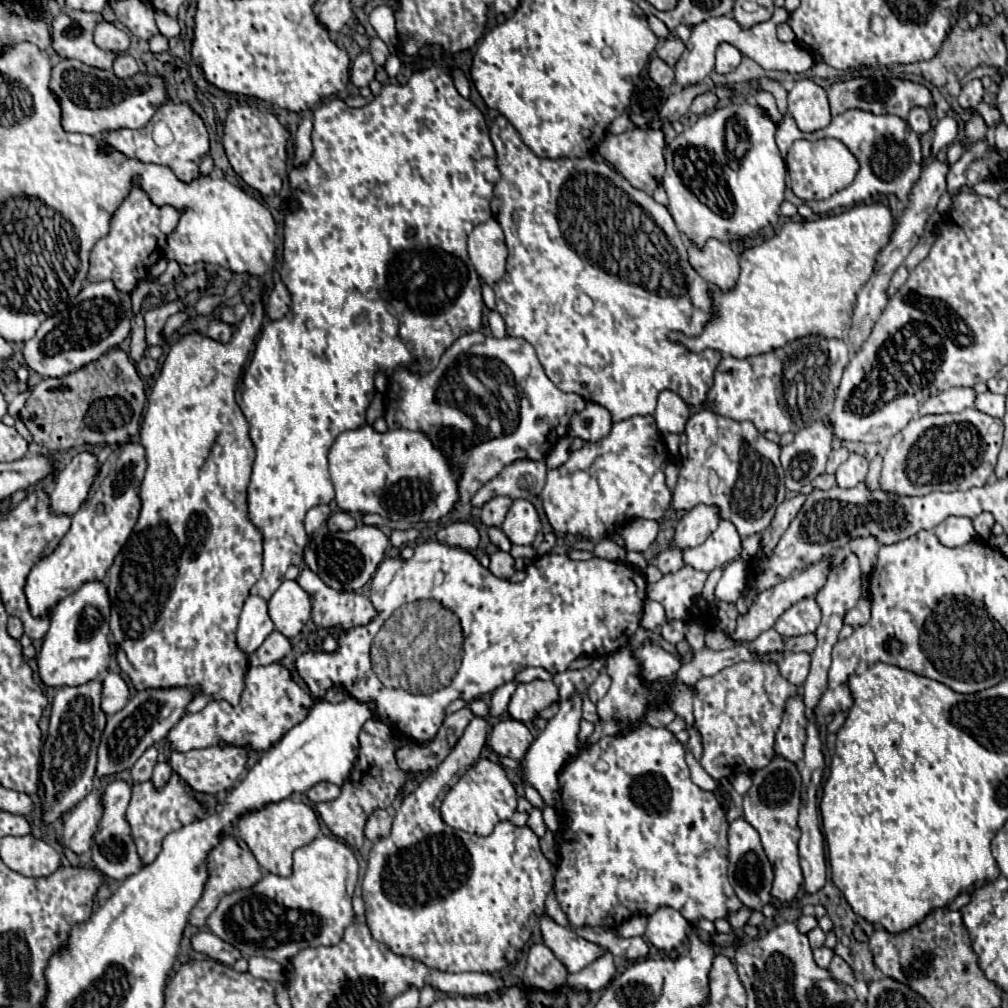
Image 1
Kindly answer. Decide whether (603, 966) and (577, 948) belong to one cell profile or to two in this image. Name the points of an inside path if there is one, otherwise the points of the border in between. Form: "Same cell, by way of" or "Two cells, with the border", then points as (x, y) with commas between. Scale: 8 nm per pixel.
Two cells, with the border (569, 974), (579, 973), (590, 965), (592, 961), (601, 957), (605, 950)

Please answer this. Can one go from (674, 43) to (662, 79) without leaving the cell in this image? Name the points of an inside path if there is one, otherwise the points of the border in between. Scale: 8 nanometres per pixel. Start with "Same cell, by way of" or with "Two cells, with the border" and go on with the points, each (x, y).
Two cells, with the border (654, 55), (658, 57), (658, 59), (665, 61), (666, 65), (669, 65), (670, 67), (674, 68)

